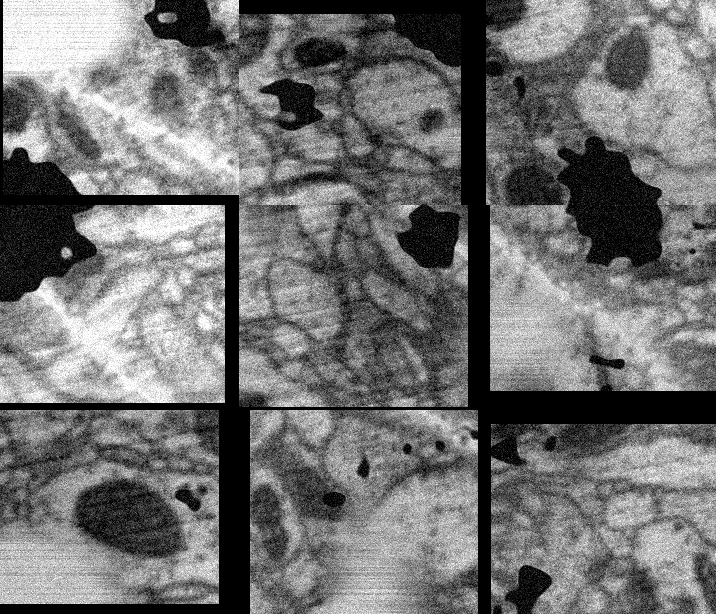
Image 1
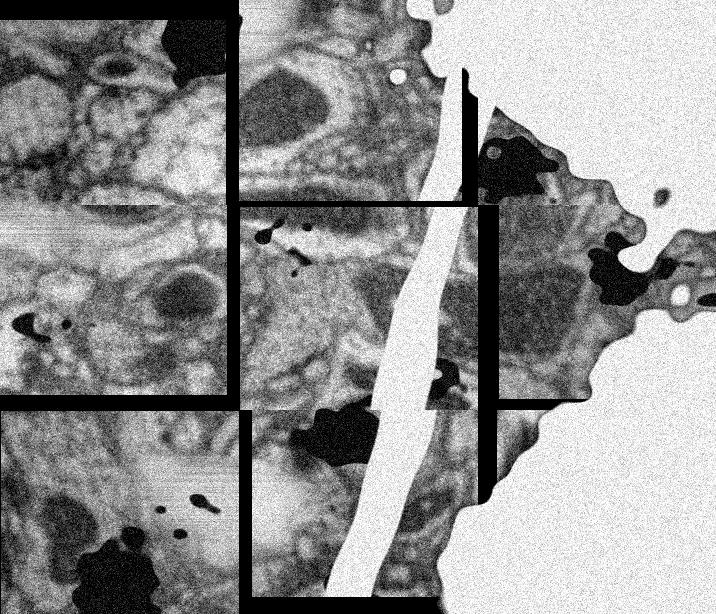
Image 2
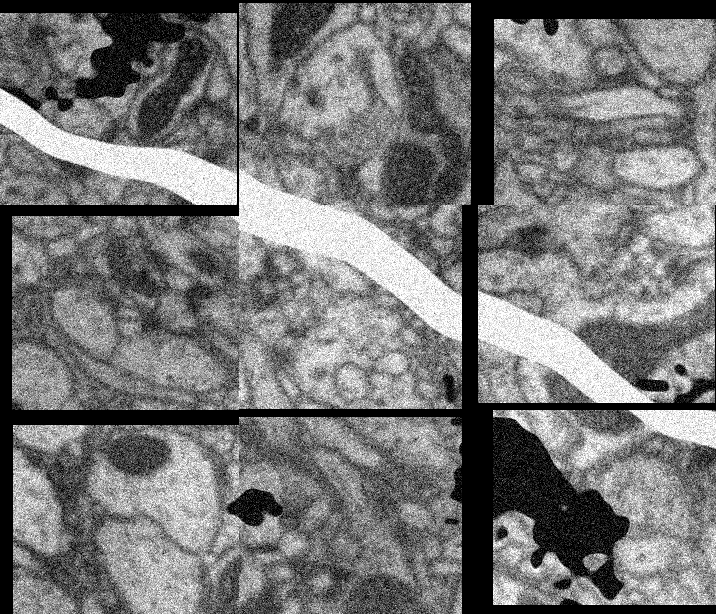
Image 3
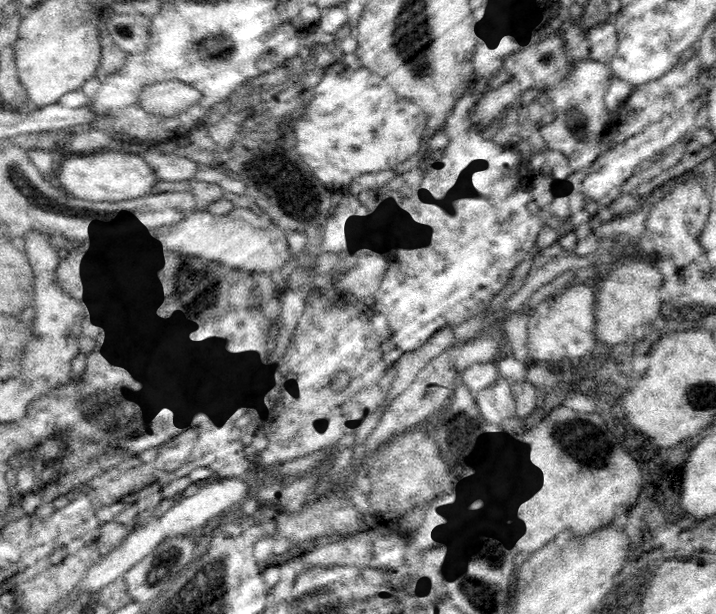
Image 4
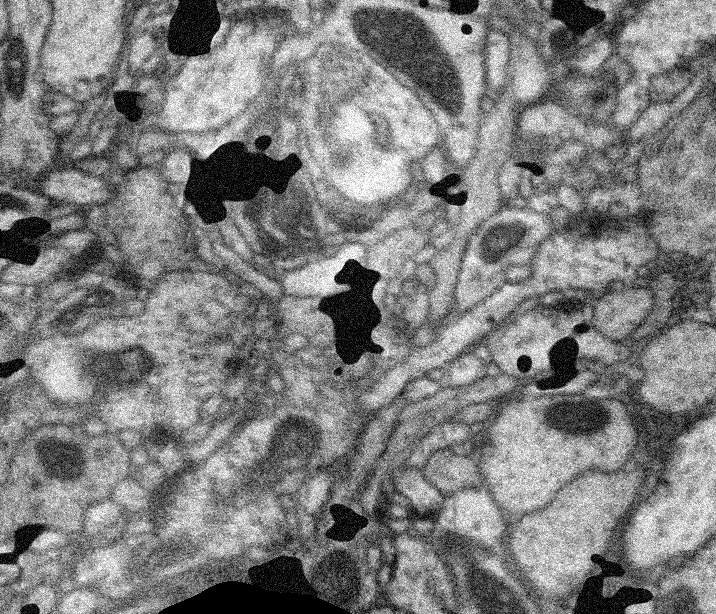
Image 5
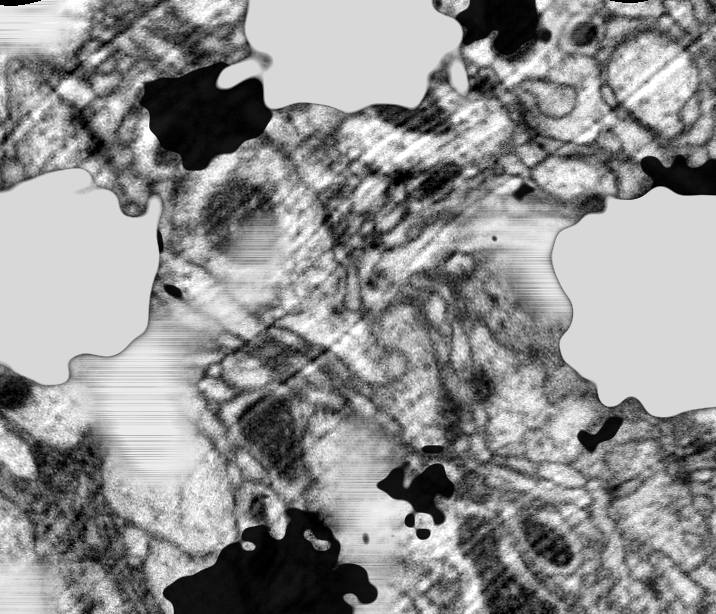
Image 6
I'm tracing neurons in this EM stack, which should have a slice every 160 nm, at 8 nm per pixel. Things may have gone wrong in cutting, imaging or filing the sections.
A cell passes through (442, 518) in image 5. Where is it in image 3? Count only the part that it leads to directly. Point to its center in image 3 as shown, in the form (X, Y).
(235, 522)

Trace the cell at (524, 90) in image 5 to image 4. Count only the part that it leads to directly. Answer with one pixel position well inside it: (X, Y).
(492, 106)

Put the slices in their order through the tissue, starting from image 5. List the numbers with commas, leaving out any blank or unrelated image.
5, 3, 4, 6, 1, 2

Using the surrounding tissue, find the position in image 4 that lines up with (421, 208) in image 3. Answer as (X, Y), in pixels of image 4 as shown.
(287, 229)

